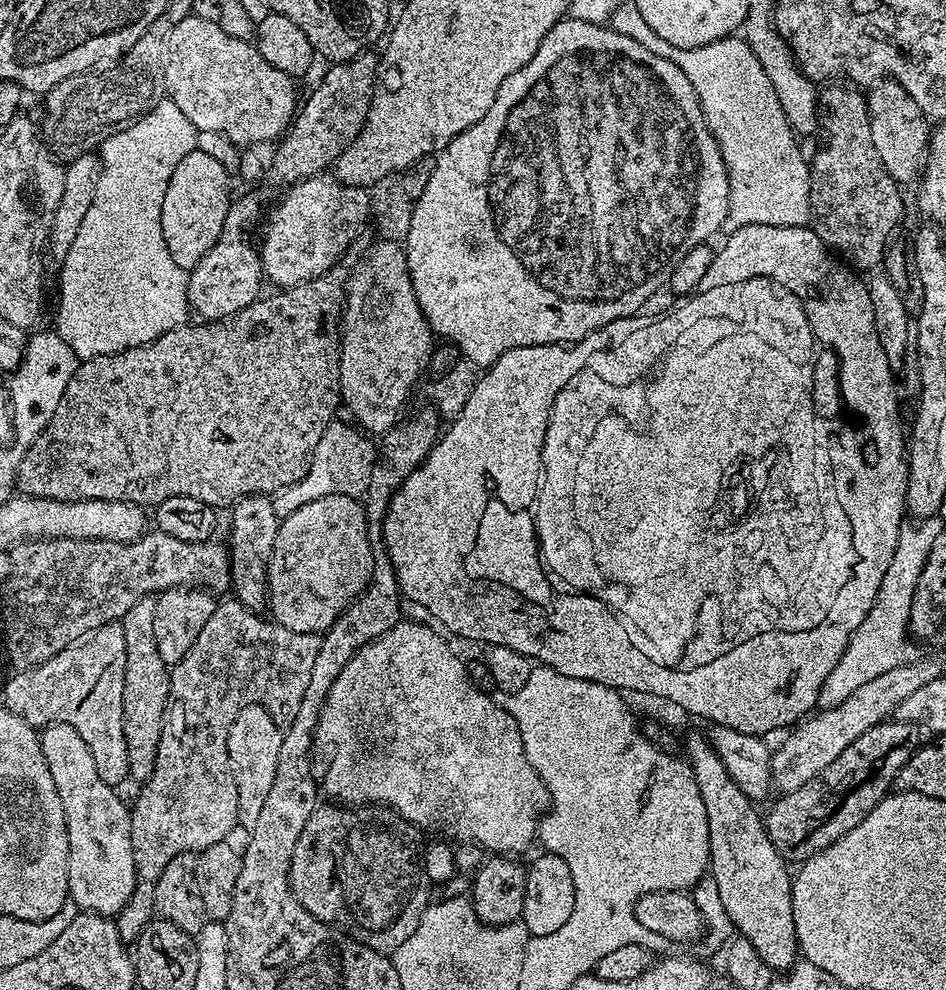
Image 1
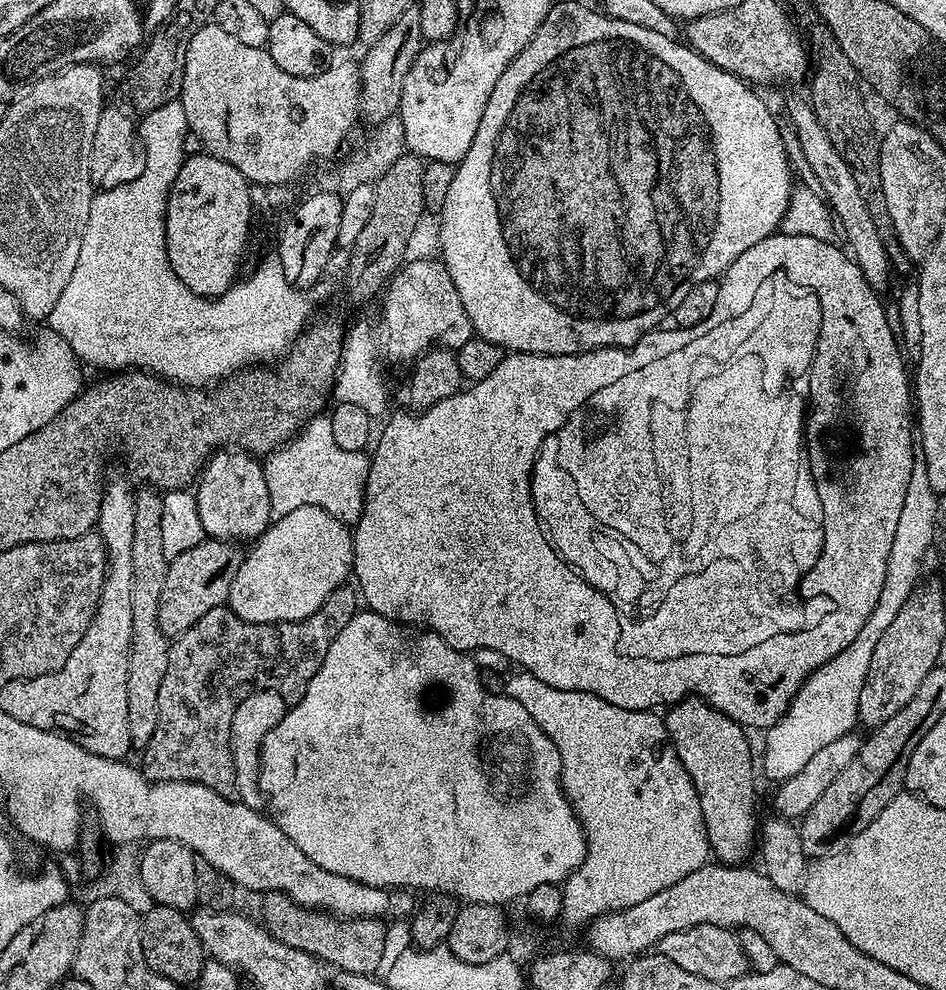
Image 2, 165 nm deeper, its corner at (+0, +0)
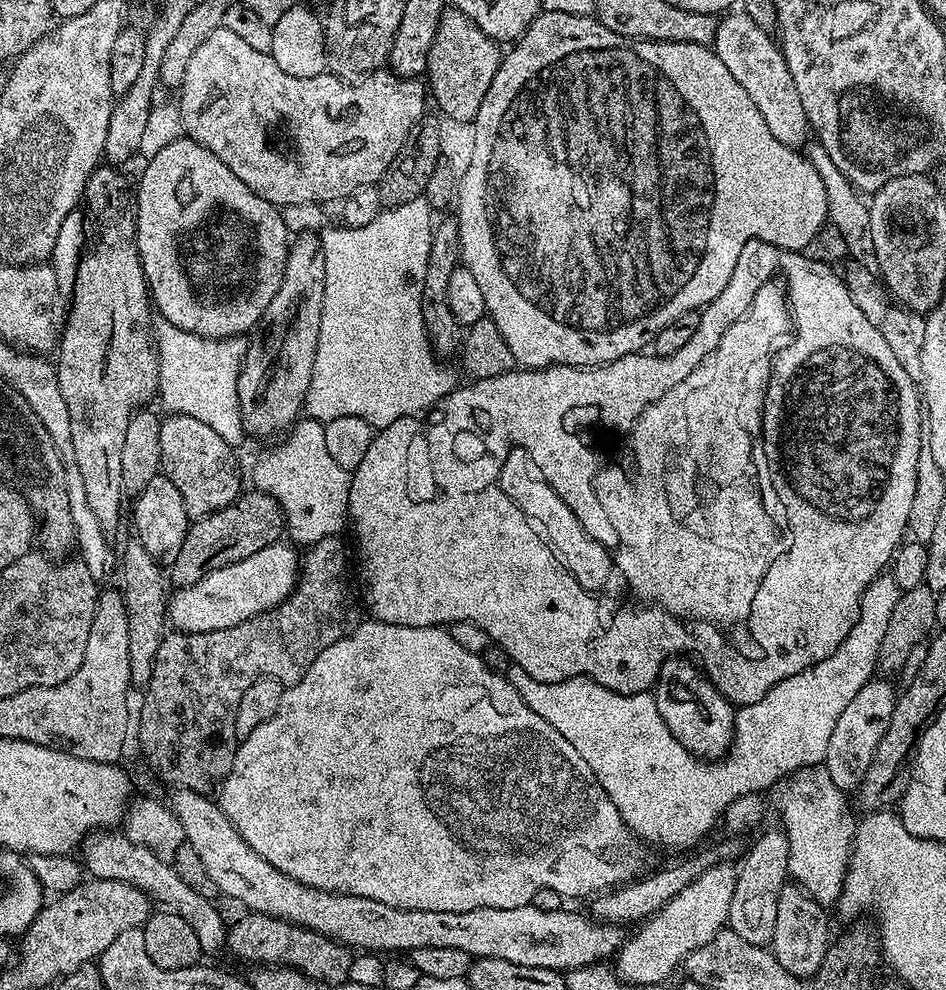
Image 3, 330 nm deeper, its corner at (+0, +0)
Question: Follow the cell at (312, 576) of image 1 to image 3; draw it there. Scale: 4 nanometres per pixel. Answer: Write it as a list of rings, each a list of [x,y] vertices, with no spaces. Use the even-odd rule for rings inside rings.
[[[277,542],[258,550],[258,554],[250,554],[250,558],[233,560],[231,564],[222,566],[213,572],[207,572],[200,583],[190,588],[179,589],[176,597],[166,604],[166,616],[171,627],[182,633],[209,632],[210,630],[226,630],[230,626],[238,626],[242,622],[261,616],[263,612],[271,612],[283,605],[284,601],[296,591],[302,576],[302,556],[291,548],[291,543]]]

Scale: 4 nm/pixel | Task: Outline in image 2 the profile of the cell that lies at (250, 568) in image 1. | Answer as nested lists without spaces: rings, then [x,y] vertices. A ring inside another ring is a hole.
[[[243,450],[213,452],[208,457],[195,488],[198,517],[205,537],[229,542],[255,542],[273,521],[263,463]]]

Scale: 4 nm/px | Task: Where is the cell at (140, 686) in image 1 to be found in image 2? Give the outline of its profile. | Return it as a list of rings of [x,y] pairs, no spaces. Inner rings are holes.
[[[144,486],[135,493],[134,499],[134,546],[130,546],[130,599],[134,630],[130,642],[130,658],[128,659],[128,677],[126,678],[126,714],[130,722],[130,738],[132,747],[143,750],[154,734],[154,726],[158,724],[158,686],[162,686],[162,678],[166,674],[168,661],[169,637],[162,634],[158,626],[158,602],[162,598],[162,585],[166,583],[166,570],[169,559],[162,550],[162,506],[161,497],[153,489]]]

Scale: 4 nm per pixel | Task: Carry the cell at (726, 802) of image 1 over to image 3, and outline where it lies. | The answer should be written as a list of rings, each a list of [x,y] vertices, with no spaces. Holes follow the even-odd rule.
[[[684,658],[669,660],[660,671],[659,683],[654,692],[656,705],[658,714],[662,714],[662,722],[666,722],[670,734],[674,734],[674,738],[678,738],[682,746],[686,746],[691,756],[699,756],[709,762],[716,762],[727,756],[735,738],[737,709],[732,701],[726,699],[707,680],[695,663]]]

